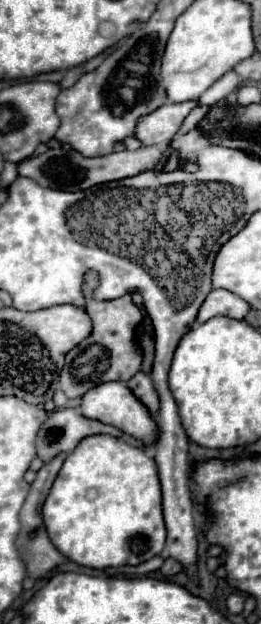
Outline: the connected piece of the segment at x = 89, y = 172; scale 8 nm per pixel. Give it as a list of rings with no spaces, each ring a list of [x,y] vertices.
[[[158,145],[140,147],[136,151],[128,151],[128,149],[114,151],[114,153],[108,153],[108,155],[102,155],[102,157],[84,157],[74,149],[56,147],[56,149],[48,149],[40,157],[22,161],[18,165],[18,175],[34,179],[42,187],[52,187],[52,189],[62,189],[62,191],[84,191],[84,189],[90,189],[90,187],[100,185],[100,183],[134,177],[142,171],[154,169],[160,163],[162,155],[164,155],[164,149],[158,147]]]

